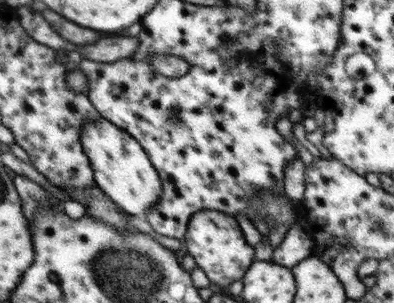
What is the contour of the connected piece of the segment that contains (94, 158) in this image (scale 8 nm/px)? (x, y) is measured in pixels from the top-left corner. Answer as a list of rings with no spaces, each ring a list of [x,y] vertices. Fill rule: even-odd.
[[[103,117],[85,121],[80,131],[81,144],[92,166],[96,185],[127,214],[137,216],[154,212],[162,182],[140,143],[131,138],[126,130]]]

